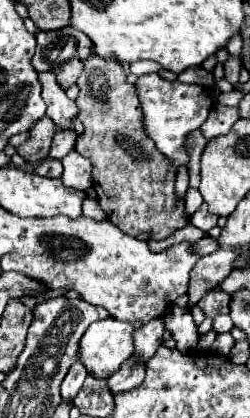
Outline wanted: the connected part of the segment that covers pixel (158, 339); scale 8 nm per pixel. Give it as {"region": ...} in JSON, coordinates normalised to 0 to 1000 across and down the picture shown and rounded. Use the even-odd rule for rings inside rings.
{"region":[[[616,761],[592,775],[568,775],[528,794],[528,818],[536,818],[536,856],[552,866],[600,861],[632,828],[648,823],[648,799],[656,799],[656,775],[648,761]]]}

